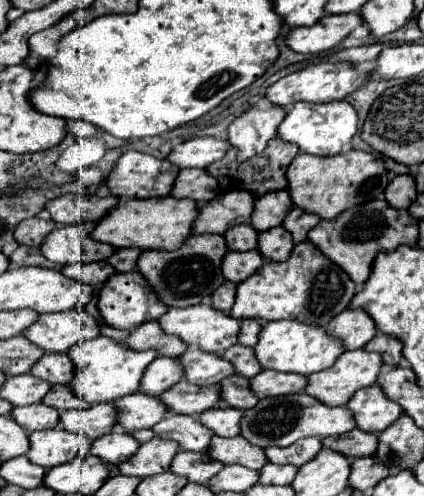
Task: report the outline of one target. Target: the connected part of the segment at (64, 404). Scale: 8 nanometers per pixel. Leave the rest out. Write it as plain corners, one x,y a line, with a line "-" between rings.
55,385
45,397
43,397
43,403
57,409
59,413
65,413
69,409
87,409
89,403
85,403
81,397
77,397
73,393
71,387
67,385

